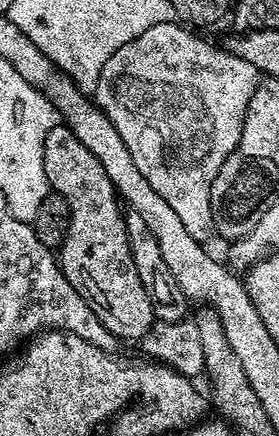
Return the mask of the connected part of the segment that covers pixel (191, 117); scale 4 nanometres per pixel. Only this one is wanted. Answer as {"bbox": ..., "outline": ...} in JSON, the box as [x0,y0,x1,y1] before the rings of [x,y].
{"bbox":[94,20,262,240],"outline":[[[176,20],[154,24],[150,28],[146,28],[146,32],[142,32],[134,40],[122,44],[122,48],[118,48],[114,52],[114,56],[110,56],[106,60],[106,64],[101,66],[99,74],[94,78],[94,82],[96,82],[94,101],[108,117],[110,124],[114,124],[114,128],[118,128],[118,136],[122,136],[126,148],[130,148],[130,156],[134,156],[134,164],[138,164],[138,172],[142,172],[142,176],[146,176],[150,188],[154,188],[154,192],[158,192],[158,196],[162,196],[162,200],[166,200],[166,204],[170,204],[170,208],[174,208],[174,212],[178,212],[178,216],[182,216],[182,224],[186,224],[186,232],[190,232],[190,236],[195,238],[208,240],[208,237],[213,237],[214,234],[212,185],[222,164],[226,164],[226,160],[234,152],[234,148],[242,136],[244,113],[250,104],[250,96],[254,96],[254,88],[260,82],[262,75],[259,70],[254,68],[254,64],[249,64],[248,61],[226,52],[219,45],[211,46],[206,39],[199,38],[196,34],[199,33],[193,32],[187,25]]]}

